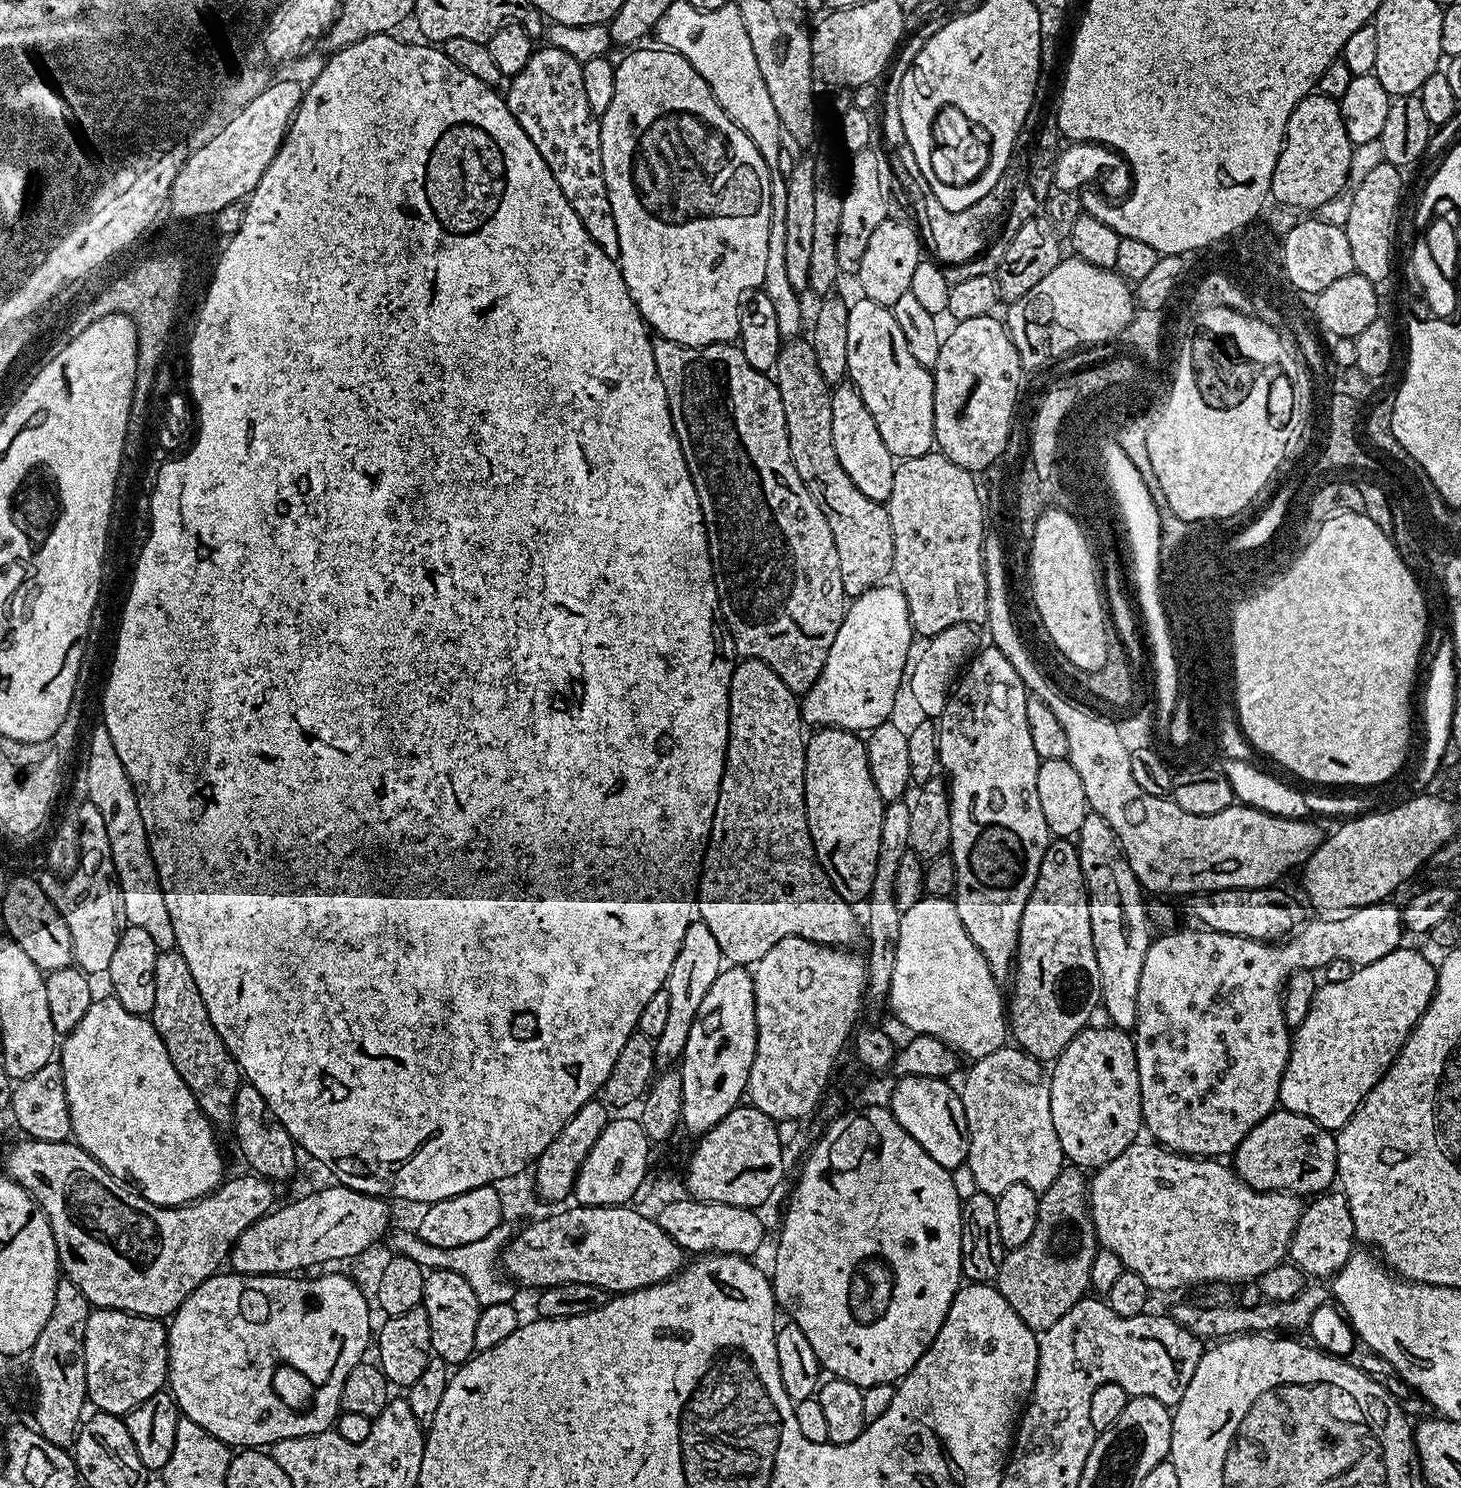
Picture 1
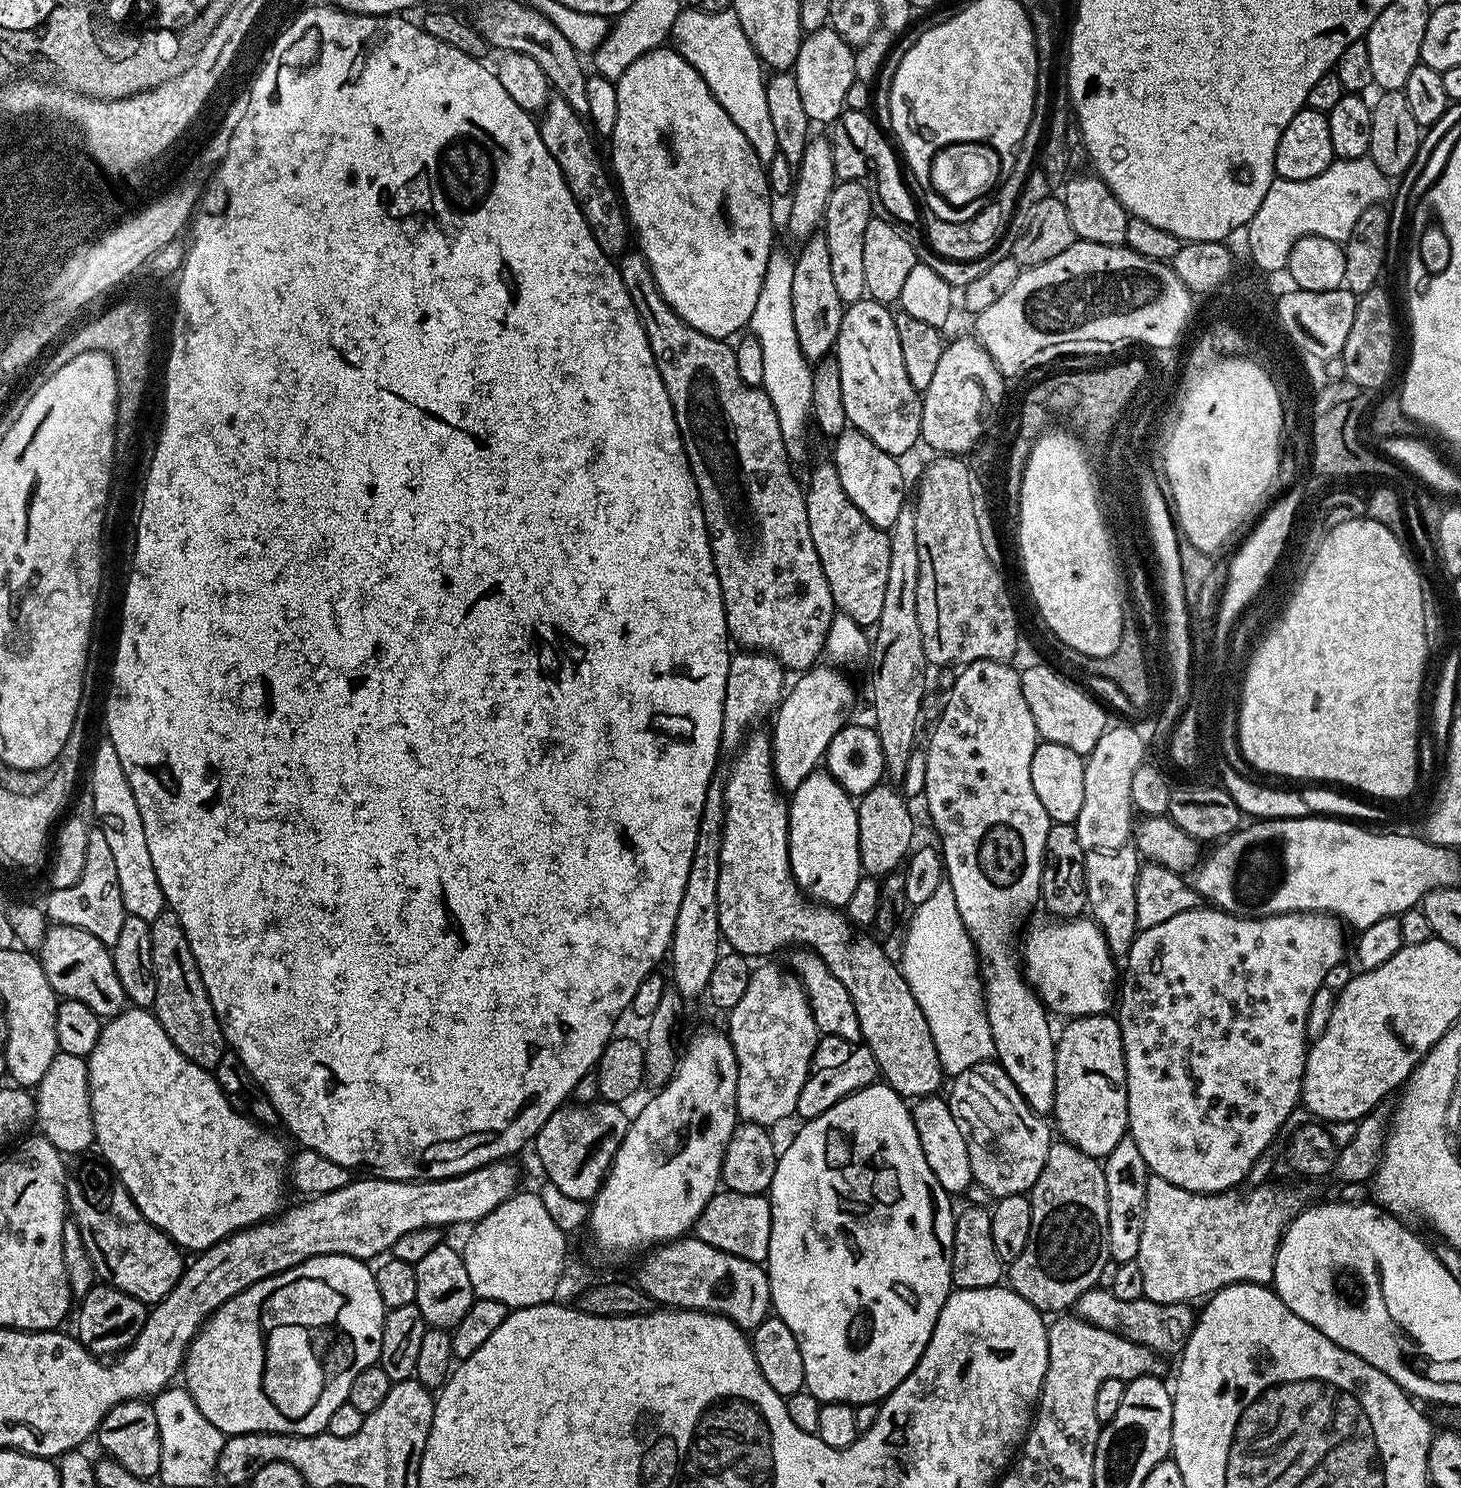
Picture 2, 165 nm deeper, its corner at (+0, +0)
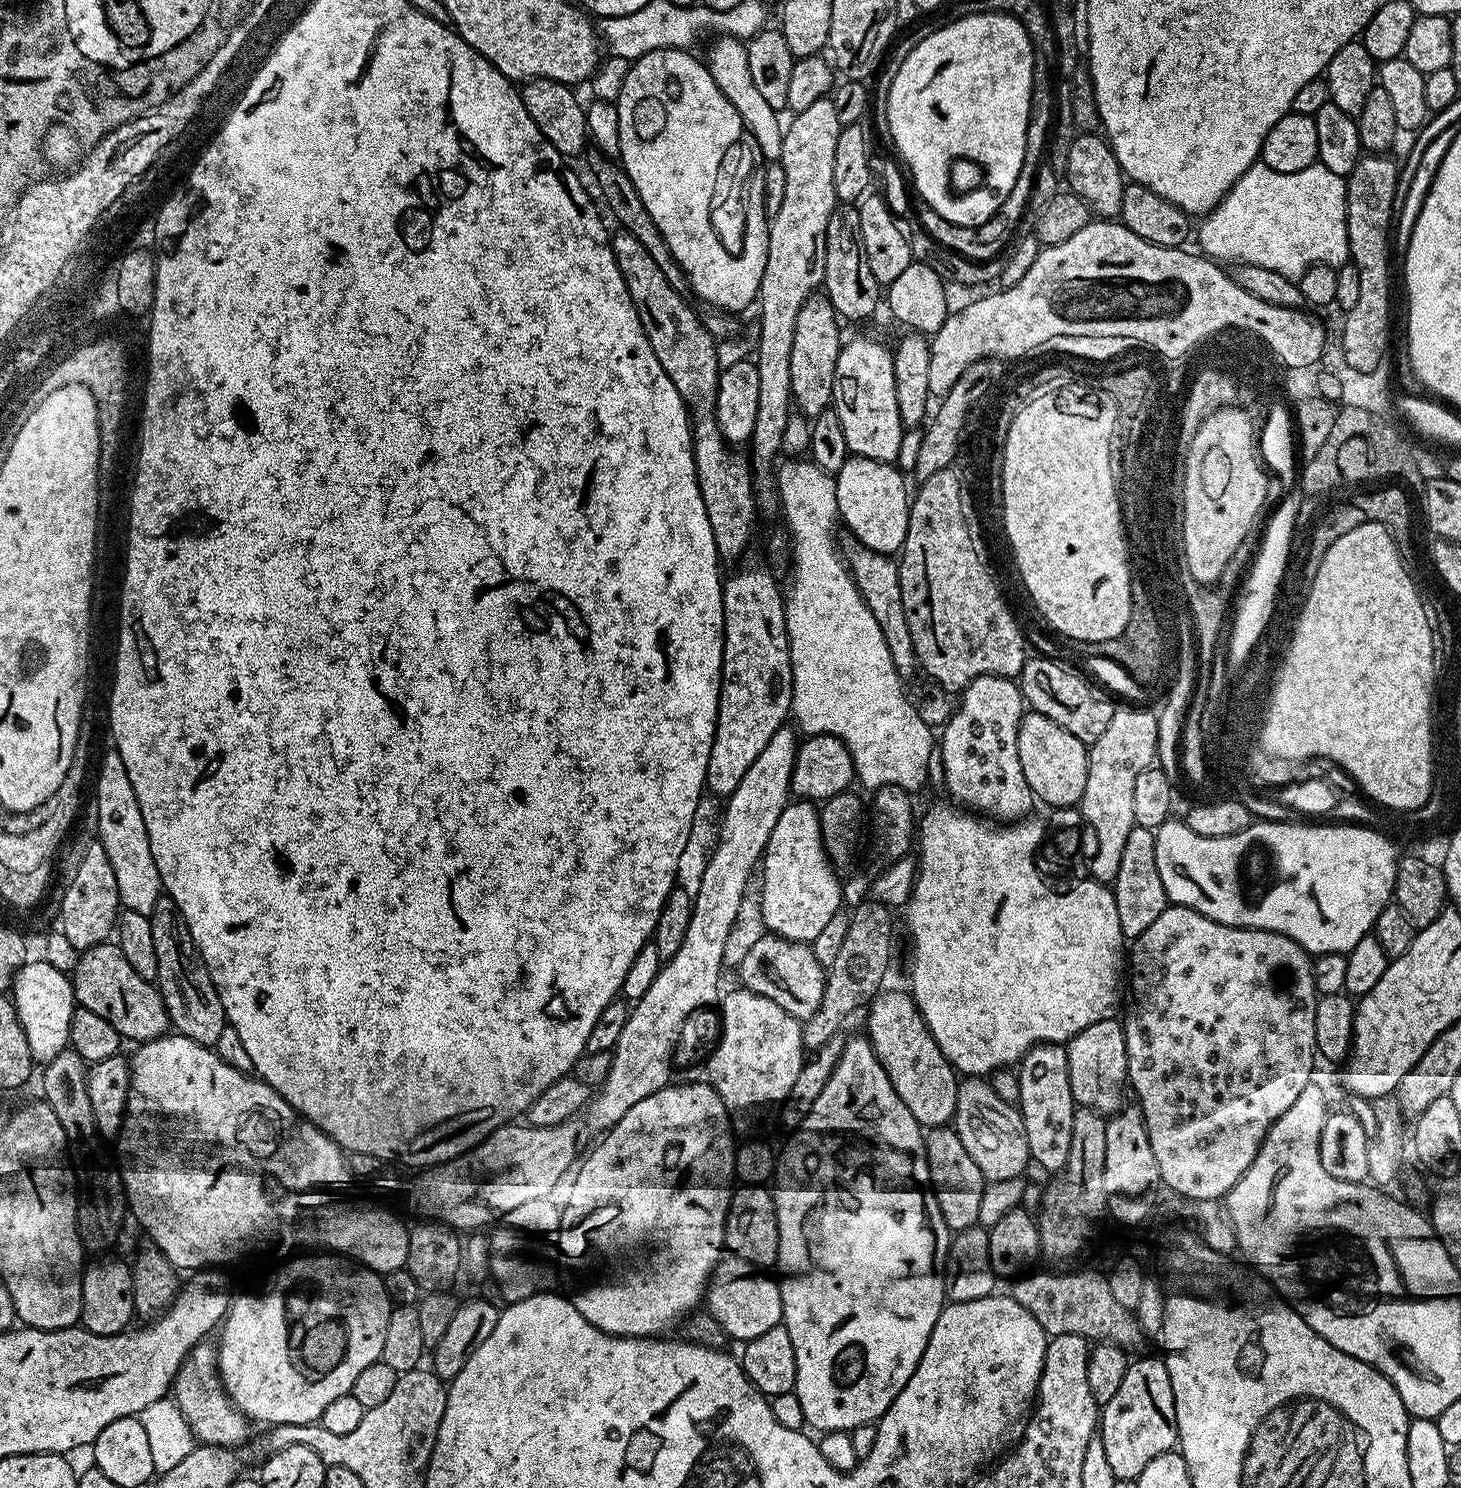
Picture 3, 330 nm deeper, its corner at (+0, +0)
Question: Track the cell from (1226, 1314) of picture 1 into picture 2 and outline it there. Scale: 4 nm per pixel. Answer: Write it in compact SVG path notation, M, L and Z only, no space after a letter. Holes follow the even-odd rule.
M1097 1286L1086 1290L1074 1305L1075 1315L1080 1319L1098 1326L1102 1330L1110 1330L1130 1342L1138 1342L1138 1346L1146 1346L1161 1357L1175 1357L1183 1347L1188 1336L1192 1333L1196 1322L1196 1312L1189 1303L1150 1302L1149 1300L1135 1300L1122 1302L1122 1298L1114 1298L1111 1290L1104 1286Z

